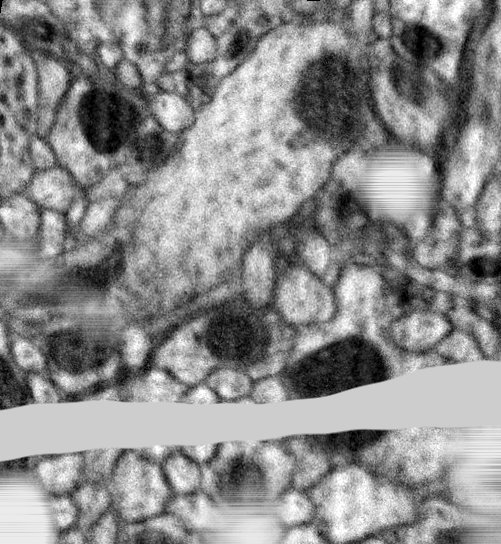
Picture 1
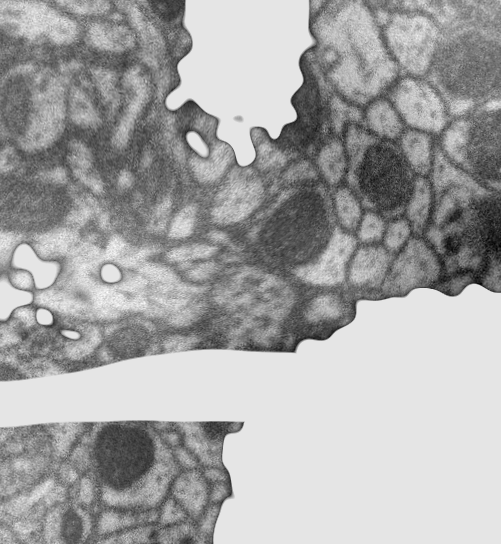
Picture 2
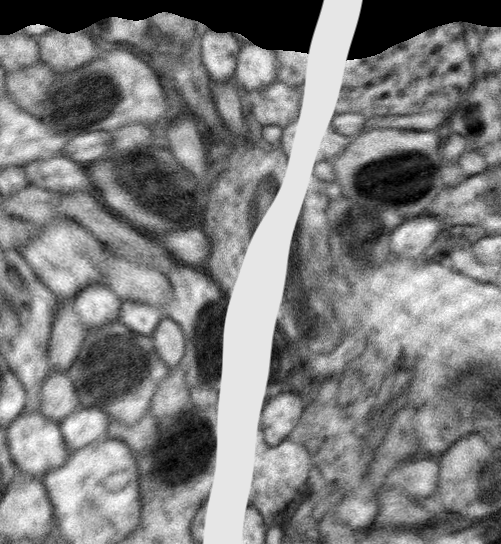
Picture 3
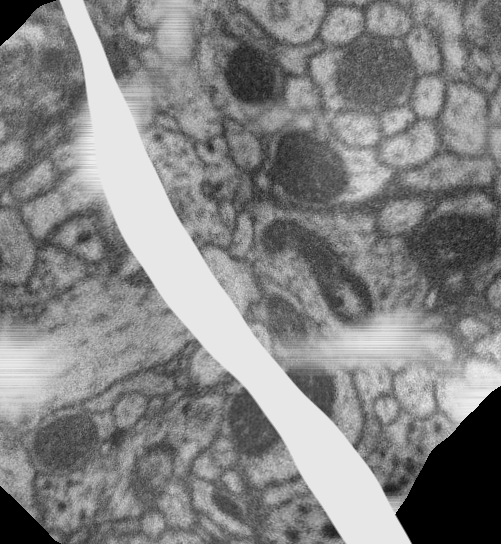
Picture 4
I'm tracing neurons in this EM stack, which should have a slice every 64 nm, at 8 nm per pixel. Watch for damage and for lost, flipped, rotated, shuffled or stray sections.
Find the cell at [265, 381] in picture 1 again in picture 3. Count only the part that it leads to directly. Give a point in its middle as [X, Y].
[169, 399]

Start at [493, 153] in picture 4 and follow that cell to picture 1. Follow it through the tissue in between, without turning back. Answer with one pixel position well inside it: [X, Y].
[91, 499]

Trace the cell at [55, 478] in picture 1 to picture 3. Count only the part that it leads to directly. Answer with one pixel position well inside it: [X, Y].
[63, 176]

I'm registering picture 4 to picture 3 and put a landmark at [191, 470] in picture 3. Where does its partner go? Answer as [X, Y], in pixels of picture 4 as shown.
[230, 61]

